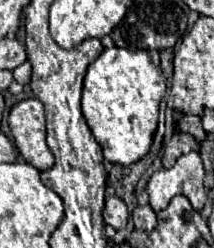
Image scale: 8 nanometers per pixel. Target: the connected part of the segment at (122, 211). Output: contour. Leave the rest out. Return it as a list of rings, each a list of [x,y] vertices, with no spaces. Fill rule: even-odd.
[[[106,197],[106,207],[102,211],[104,223],[114,229],[124,229],[128,221],[128,209],[126,203],[120,197]]]

